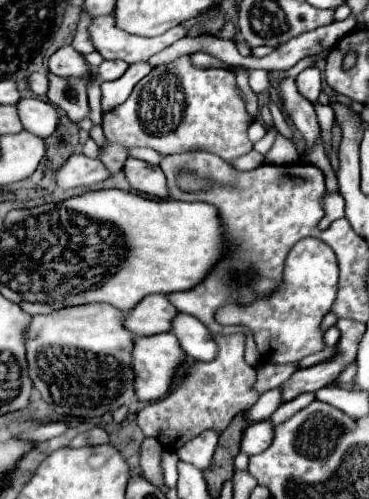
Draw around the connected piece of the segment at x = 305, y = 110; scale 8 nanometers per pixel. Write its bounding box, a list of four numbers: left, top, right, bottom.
[279,78,319,148]

